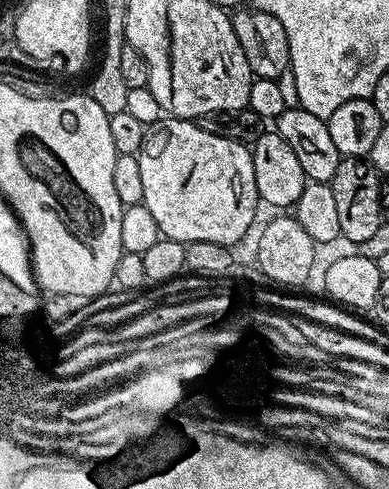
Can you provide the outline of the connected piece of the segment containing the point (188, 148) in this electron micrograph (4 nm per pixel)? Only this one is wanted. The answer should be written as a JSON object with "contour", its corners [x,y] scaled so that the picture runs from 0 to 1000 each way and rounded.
{"contour":[[[429,239],[378,272],[352,317],[370,374],[365,419],[391,434],[424,485],[473,497],[545,491],[555,499],[599,505],[640,474],[666,401],[658,352],[648,344],[648,307],[635,292],[573,282],[553,274],[548,264],[530,260],[527,266],[519,254],[499,245]]]}

